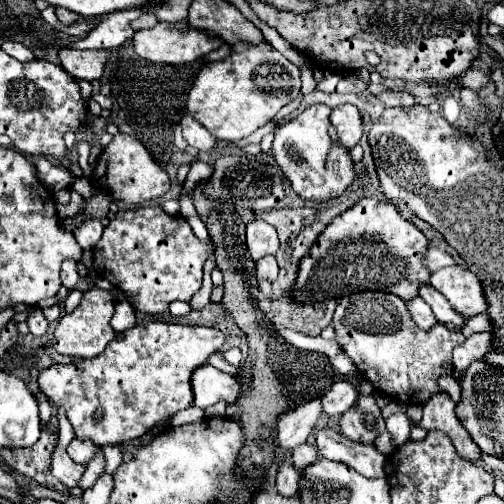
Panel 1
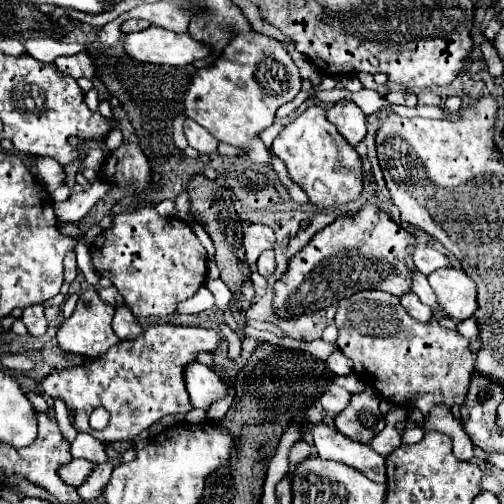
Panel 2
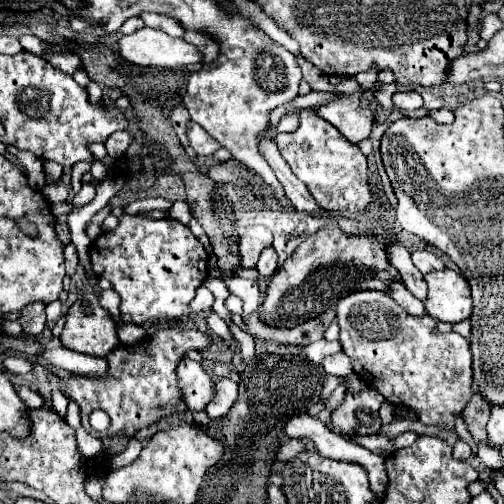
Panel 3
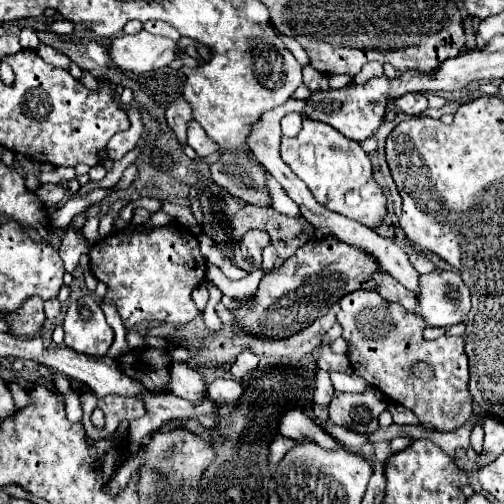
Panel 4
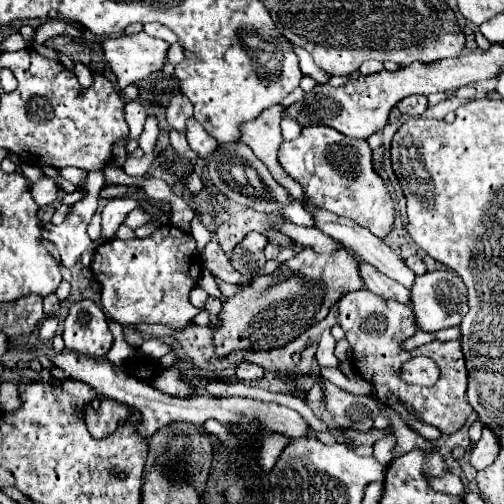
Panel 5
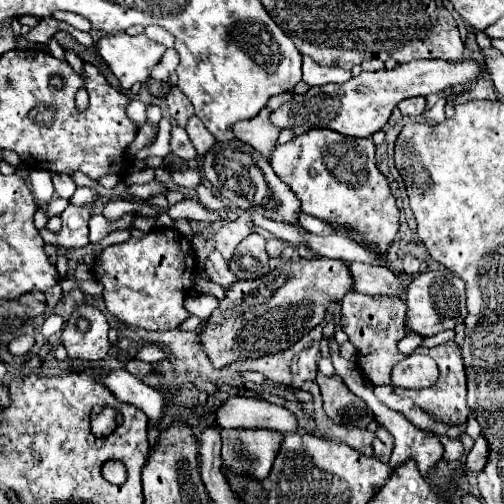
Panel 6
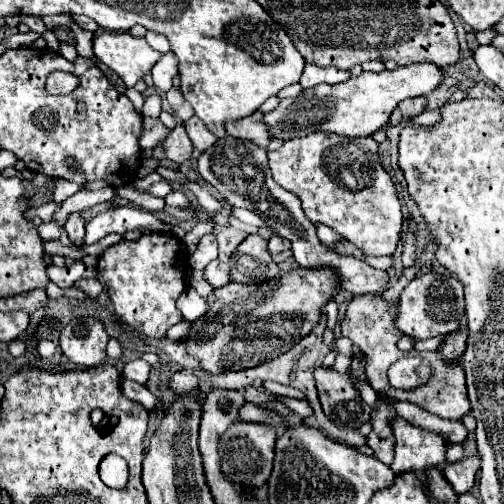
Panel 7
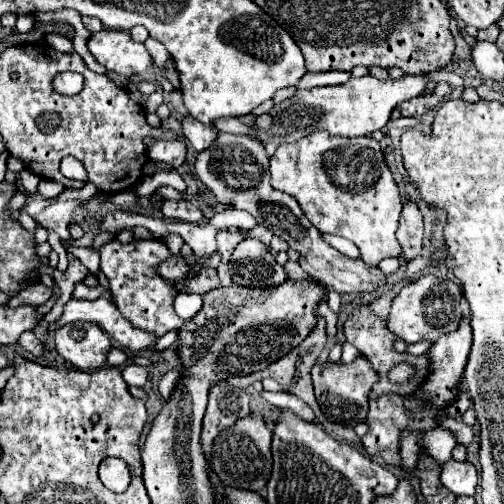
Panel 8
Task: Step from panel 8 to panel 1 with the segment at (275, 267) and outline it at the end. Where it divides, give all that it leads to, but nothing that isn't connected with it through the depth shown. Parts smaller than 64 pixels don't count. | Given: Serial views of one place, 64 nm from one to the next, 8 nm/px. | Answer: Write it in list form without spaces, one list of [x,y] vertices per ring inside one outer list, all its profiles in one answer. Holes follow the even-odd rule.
[[[260,220],[246,224],[246,246],[252,260],[260,260],[266,254],[276,254],[278,236],[274,226]]]

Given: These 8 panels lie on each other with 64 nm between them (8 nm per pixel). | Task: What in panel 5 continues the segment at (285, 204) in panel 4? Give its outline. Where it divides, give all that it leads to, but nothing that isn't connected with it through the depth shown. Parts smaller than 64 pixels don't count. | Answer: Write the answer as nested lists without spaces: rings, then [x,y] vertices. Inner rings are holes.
[[[292,202],[290,206],[286,206],[286,208],[282,210],[282,214],[284,214],[284,218],[288,218],[288,220],[294,222],[294,224],[308,226],[308,228],[314,226],[314,218],[310,216],[308,210],[304,210],[304,206],[302,206],[300,202]]]

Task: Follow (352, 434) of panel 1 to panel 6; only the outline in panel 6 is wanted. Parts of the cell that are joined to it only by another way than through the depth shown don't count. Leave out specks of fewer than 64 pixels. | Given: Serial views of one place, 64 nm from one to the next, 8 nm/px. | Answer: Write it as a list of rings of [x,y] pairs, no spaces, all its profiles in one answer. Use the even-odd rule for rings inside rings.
[[[318,372],[316,382],[324,398],[324,410],[334,424],[346,428],[366,428],[374,420],[374,414],[356,394],[348,390],[340,376],[324,376]]]

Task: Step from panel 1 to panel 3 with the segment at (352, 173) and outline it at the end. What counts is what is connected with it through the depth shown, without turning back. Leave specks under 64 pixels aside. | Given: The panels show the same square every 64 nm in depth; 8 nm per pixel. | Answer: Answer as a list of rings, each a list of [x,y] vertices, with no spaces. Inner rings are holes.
[[[314,110],[300,112],[300,128],[292,134],[276,136],[278,150],[292,172],[308,186],[314,200],[330,212],[364,214],[374,204],[374,192],[368,184],[368,160],[360,148],[348,140],[326,120],[318,118]]]

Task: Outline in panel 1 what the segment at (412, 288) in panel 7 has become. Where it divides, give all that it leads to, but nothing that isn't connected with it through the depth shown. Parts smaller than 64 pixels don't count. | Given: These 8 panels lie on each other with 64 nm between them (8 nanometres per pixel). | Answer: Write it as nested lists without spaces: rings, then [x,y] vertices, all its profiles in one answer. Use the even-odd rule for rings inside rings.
[[[448,266],[430,274],[430,284],[460,312],[470,318],[486,310],[484,292],[478,278],[464,266]]]

